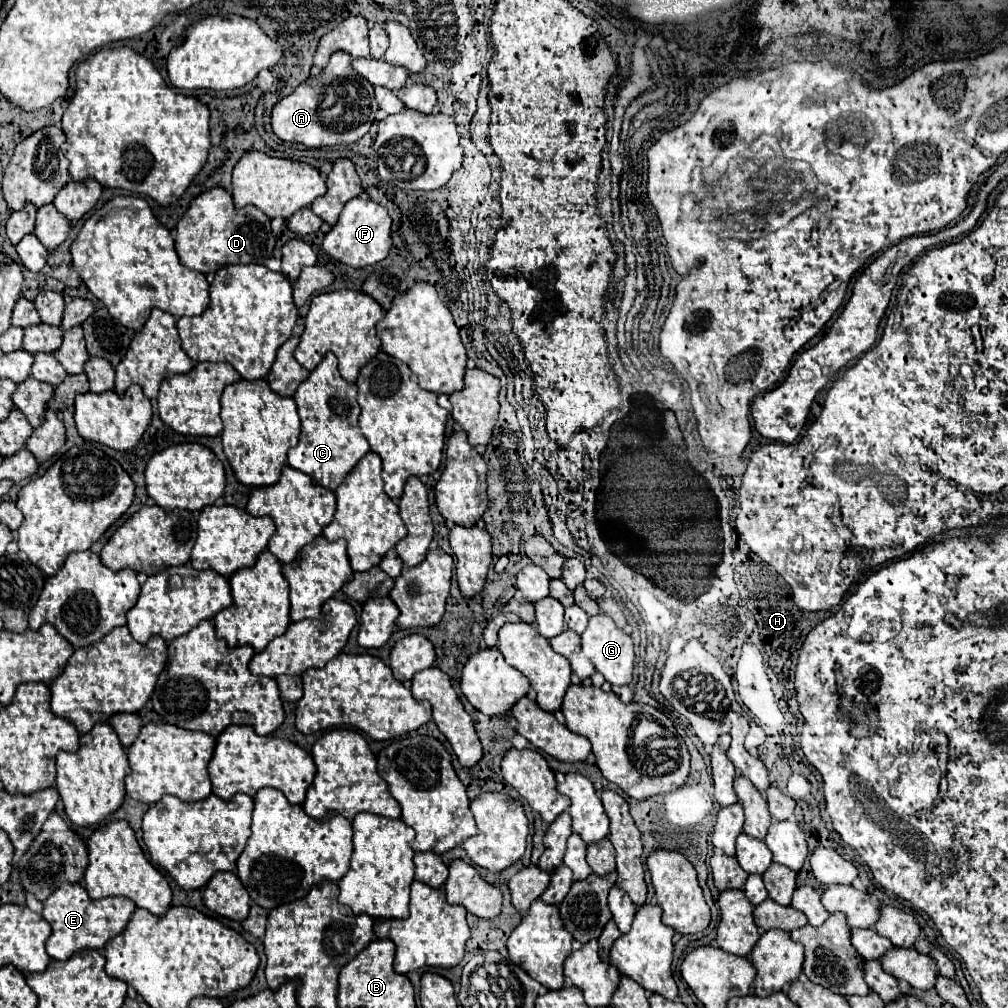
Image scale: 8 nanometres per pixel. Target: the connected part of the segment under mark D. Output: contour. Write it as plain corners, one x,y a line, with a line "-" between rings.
217,186
199,196
195,196
177,224
175,248
183,266
197,270
201,274
217,272
227,264
265,264
275,248
275,238
271,234
271,218
255,206
245,206
241,210
233,206
231,194

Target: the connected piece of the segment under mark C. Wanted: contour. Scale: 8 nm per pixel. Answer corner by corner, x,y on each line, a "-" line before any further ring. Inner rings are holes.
327,354
309,378
303,380
295,392
295,402
301,416
301,436
299,444
289,450
289,464
309,476
329,490
335,490
347,472
369,452
369,442
363,438
357,428
359,404
357,404
357,386
343,380
337,370
337,356

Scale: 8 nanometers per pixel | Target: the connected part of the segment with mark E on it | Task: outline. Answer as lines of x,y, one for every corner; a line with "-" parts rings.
61,882
53,890
53,894
43,902
43,918
53,928
53,934
47,940
47,954
55,960
67,960
71,954
83,948
101,950
111,936
117,936
125,928
133,910
135,910
133,900
127,900
123,896
93,900
89,898
83,884

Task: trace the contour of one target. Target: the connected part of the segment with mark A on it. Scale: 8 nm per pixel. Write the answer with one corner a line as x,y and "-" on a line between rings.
341,50
329,58
329,64
317,76
309,76
293,94
273,106
271,128
281,140
299,142
309,148
351,144
369,132
377,108
373,86
351,68
351,56

